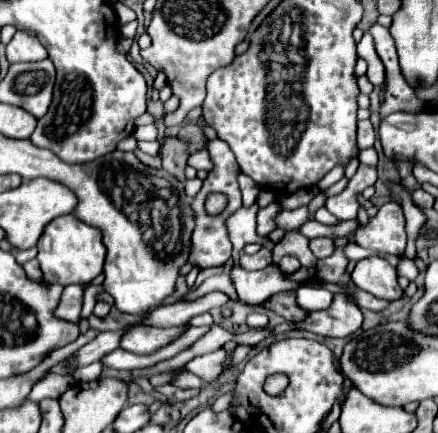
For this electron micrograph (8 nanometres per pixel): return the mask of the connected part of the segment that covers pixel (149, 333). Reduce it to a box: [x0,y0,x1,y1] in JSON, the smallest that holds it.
[119,324,183,354]

